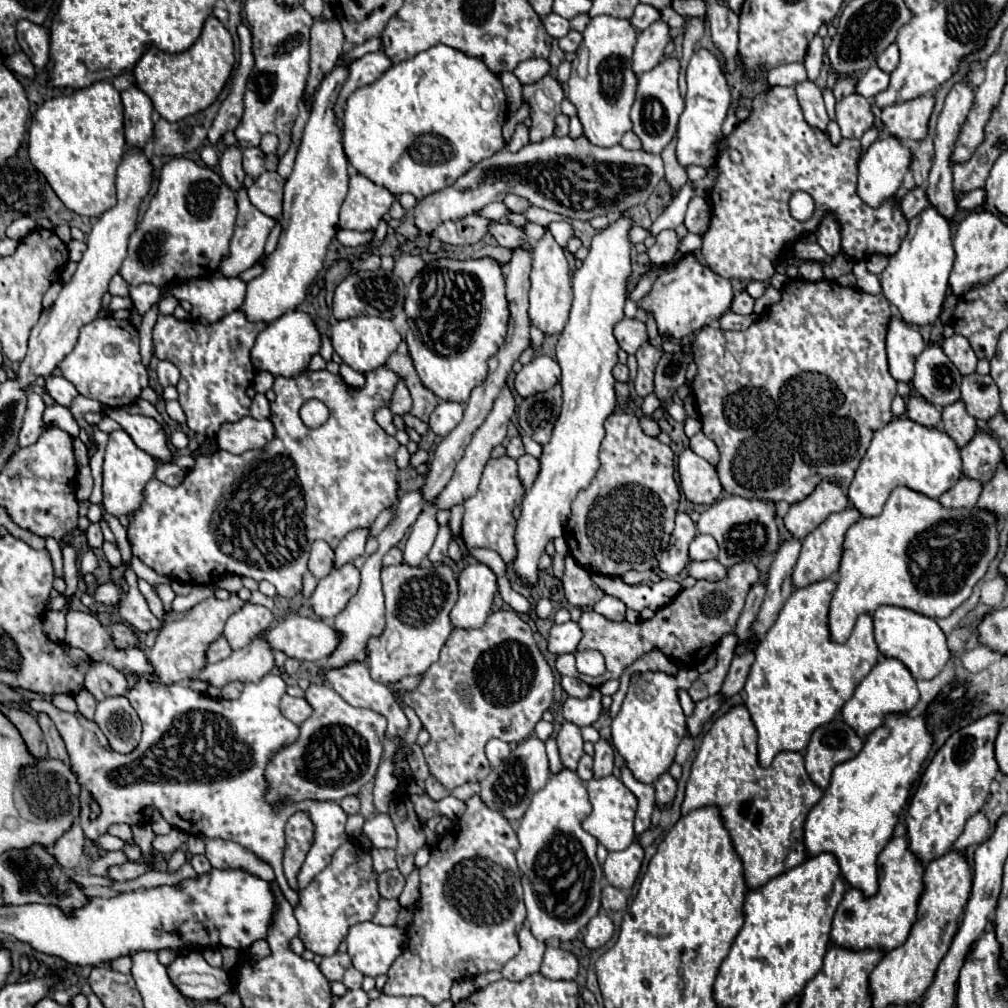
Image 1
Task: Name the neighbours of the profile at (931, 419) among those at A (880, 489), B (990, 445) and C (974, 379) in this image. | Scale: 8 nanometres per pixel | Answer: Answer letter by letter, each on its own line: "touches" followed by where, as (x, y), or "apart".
A: touches (920, 423)
B: apart
C: apart

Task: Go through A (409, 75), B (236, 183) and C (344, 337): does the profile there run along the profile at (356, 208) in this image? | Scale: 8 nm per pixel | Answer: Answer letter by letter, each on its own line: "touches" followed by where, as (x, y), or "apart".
A: touches (376, 183)
B: apart
C: apart

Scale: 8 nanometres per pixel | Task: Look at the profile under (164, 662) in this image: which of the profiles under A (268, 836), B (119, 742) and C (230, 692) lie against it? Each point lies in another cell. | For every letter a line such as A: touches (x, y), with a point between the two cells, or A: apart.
A: touches (164, 683)
B: apart
C: apart

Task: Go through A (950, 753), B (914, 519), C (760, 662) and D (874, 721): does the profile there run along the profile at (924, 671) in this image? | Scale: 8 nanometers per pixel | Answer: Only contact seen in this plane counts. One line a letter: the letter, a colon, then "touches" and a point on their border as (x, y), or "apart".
A: apart
B: touches (906, 609)
C: touches (873, 636)
D: touches (902, 663)

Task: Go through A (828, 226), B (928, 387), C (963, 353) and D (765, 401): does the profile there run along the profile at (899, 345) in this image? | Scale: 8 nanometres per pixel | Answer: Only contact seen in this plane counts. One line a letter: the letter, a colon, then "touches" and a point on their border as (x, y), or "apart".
A: apart
B: touches (914, 363)
C: apart
D: touches (886, 352)

